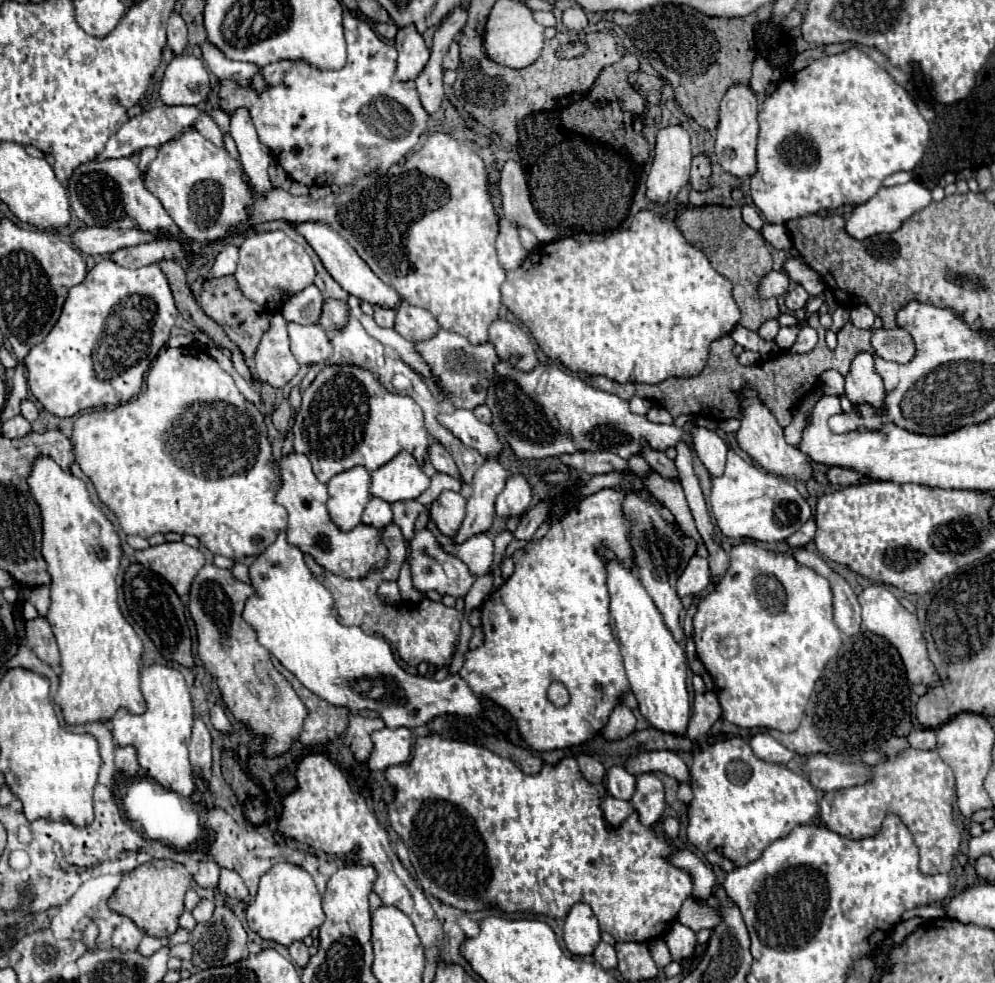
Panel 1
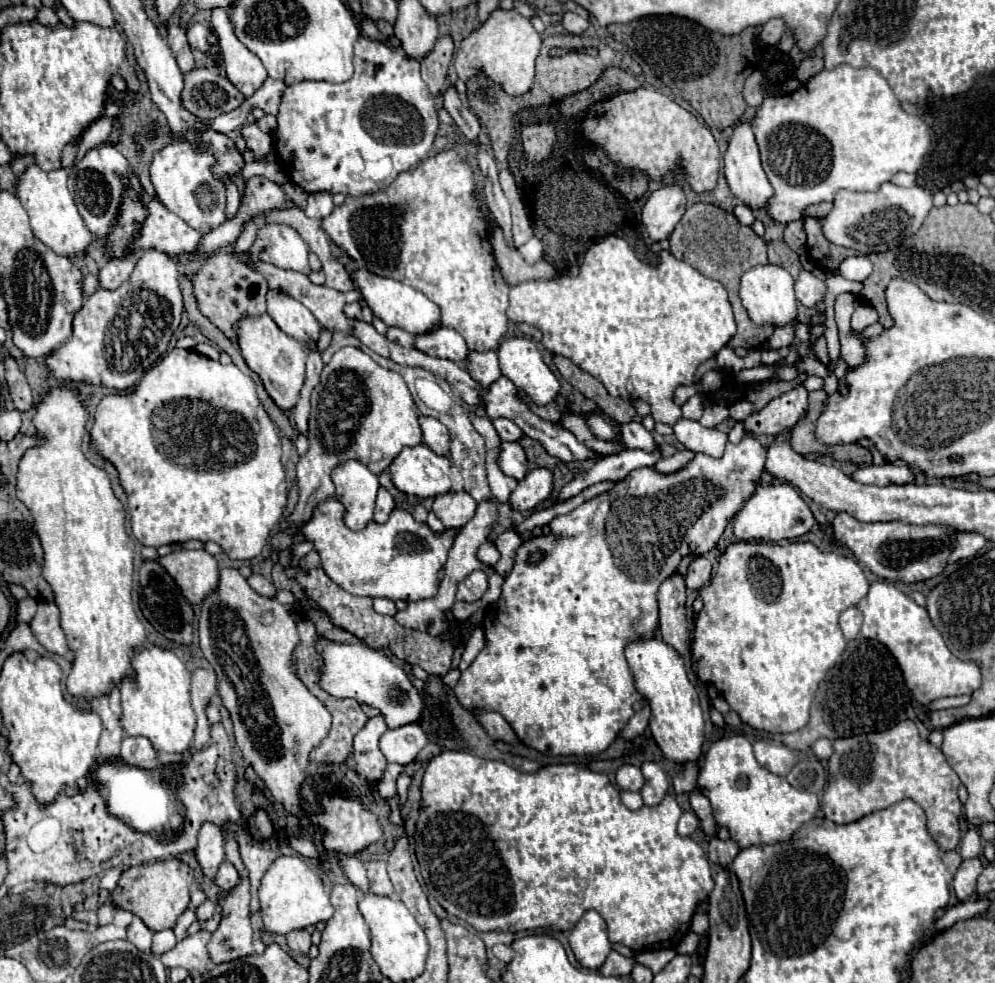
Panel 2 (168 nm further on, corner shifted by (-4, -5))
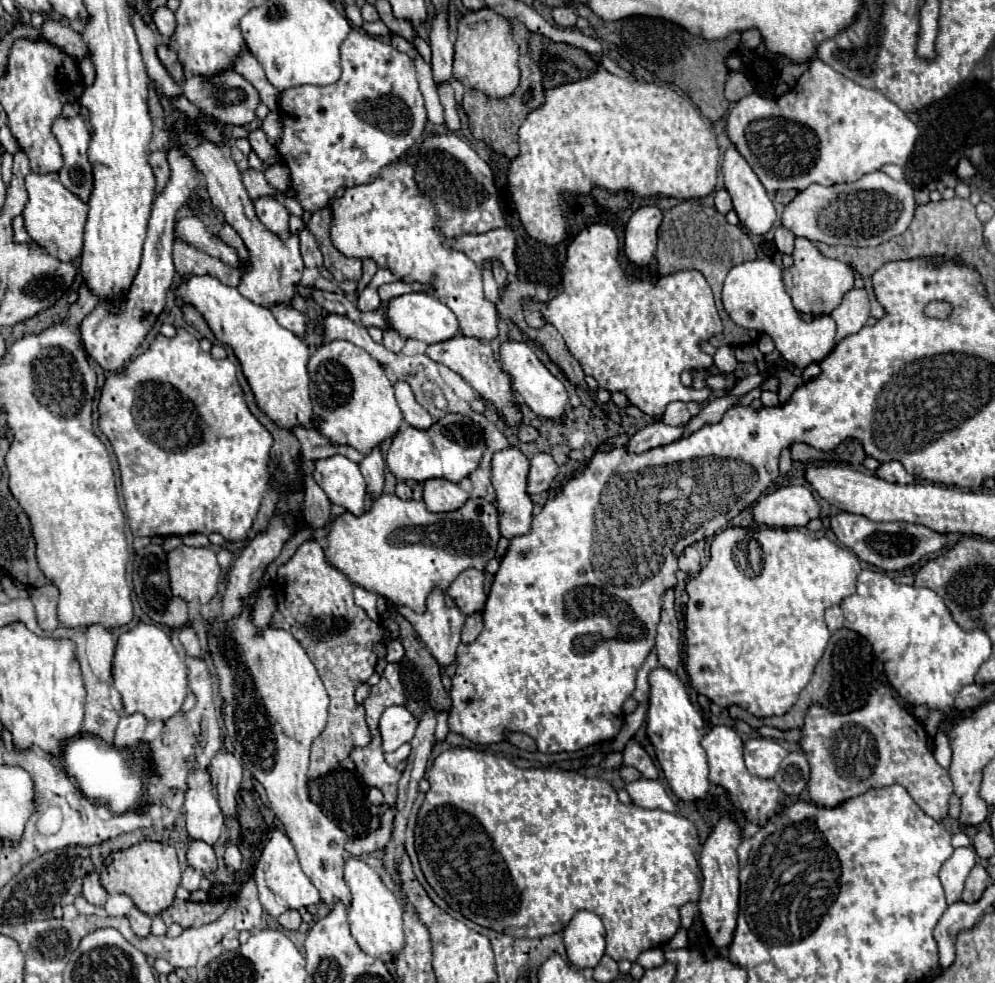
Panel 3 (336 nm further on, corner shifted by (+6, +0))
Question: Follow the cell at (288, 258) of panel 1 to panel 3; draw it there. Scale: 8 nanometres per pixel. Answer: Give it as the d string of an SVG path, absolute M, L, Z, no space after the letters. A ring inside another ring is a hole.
M272 197L256 199L254 211L256 211L256 217L264 223L264 227L268 227L268 231L278 235L280 239L288 239L288 235L290 235L288 217L290 217L290 213L280 201L276 201Z

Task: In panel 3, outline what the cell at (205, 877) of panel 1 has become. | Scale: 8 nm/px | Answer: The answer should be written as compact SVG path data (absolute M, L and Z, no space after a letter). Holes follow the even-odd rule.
M194 771L188 777L188 793L184 805L184 817L188 835L196 841L216 845L224 827L224 815L218 801L212 795L212 783L208 771Z

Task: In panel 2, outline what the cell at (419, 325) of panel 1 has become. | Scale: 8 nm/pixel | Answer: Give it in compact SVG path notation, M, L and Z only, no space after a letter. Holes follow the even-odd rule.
M438 326L428 334L420 334L414 338L414 346L422 352L426 352L428 356L434 358L446 358L458 364L466 364L470 348L466 344L466 340L450 328Z

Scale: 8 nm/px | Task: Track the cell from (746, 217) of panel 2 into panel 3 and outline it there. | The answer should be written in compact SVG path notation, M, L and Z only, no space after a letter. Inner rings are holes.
M726 189L718 191L716 197L714 197L714 201L716 201L716 209L718 209L722 215L726 215L728 211L734 209L734 207L732 207L732 199L730 199L730 195L726 193Z

